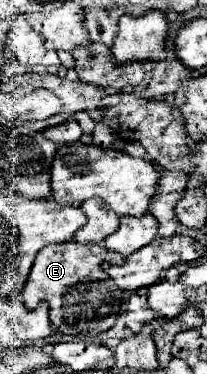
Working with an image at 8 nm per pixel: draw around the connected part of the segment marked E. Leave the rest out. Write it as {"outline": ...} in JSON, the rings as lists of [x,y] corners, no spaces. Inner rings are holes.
{"outline":[[[70,241],[68,245],[44,247],[36,257],[28,283],[24,287],[24,293],[22,293],[24,305],[28,309],[34,309],[40,301],[44,301],[50,295],[64,295],[72,285],[78,285],[86,277],[100,271],[102,263],[110,261],[110,257],[106,257],[106,255],[110,255],[110,251],[106,251],[102,245],[84,245],[84,243],[76,243],[76,241]],[[72,253],[76,253],[76,255],[72,257]]]}

